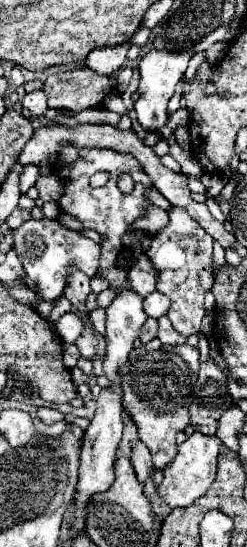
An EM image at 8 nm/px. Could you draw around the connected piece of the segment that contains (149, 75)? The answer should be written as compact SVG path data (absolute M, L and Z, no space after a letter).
M152 49L140 59L140 63L138 63L138 71L140 71L138 93L140 93L140 99L134 103L134 109L136 109L140 125L146 131L160 129L160 127L164 127L168 123L168 101L174 95L174 89L176 89L178 81L182 79L182 75L184 75L184 71L188 67L188 61L190 61L190 57L194 53L196 51L188 51L184 55L170 55L168 51Z

